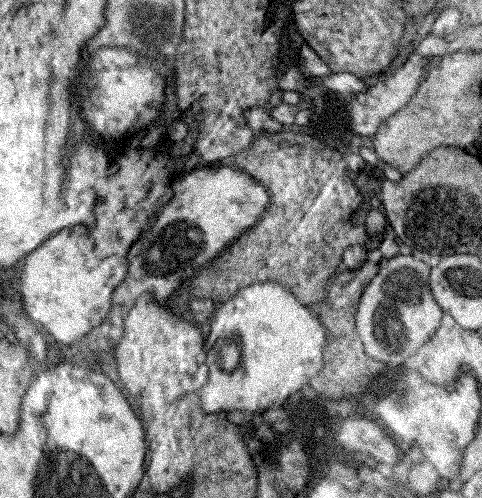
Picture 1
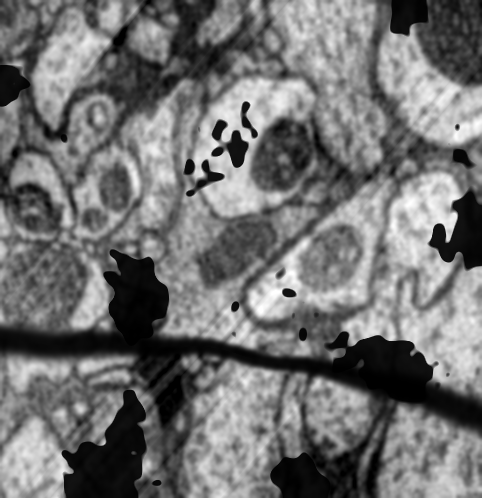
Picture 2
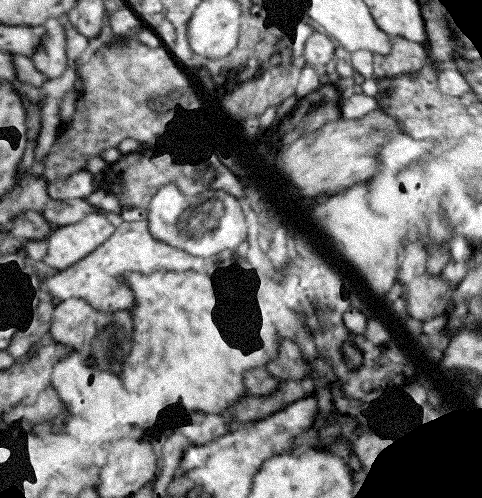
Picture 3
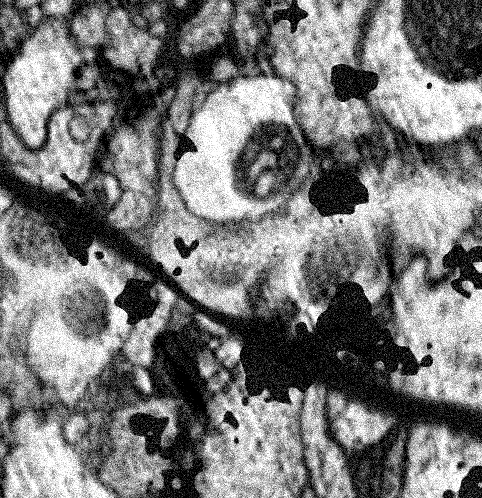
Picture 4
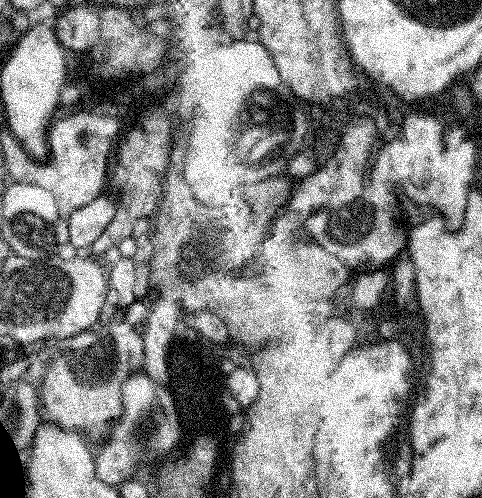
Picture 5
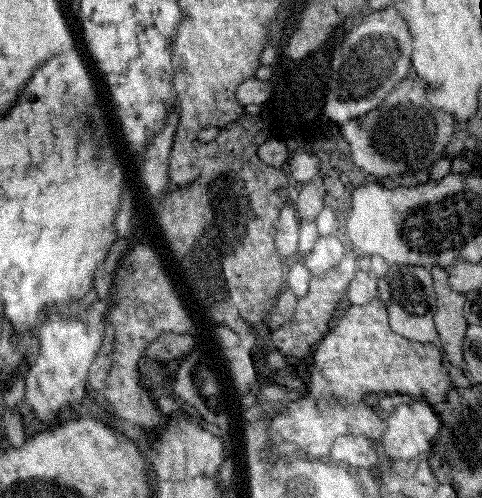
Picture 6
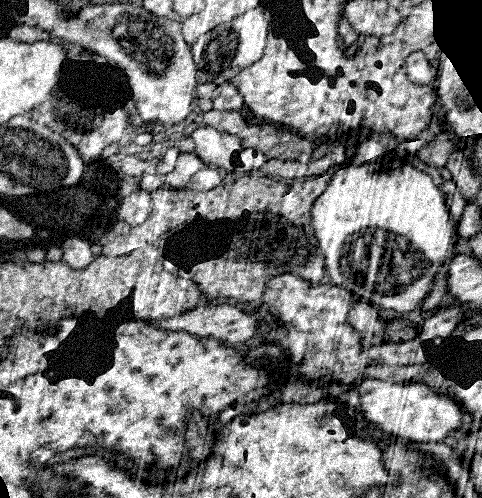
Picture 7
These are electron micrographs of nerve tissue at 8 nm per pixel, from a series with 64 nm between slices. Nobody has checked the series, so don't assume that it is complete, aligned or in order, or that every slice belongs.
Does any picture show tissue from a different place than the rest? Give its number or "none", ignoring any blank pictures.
3

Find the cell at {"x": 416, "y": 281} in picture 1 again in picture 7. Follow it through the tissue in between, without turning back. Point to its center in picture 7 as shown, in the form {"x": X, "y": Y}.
{"x": 225, "y": 97}

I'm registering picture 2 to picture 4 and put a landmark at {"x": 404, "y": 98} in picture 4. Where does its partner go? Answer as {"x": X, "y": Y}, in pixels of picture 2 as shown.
{"x": 417, "y": 99}

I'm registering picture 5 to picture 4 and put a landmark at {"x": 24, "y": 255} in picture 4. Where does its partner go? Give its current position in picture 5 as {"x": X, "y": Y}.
{"x": 18, "y": 321}

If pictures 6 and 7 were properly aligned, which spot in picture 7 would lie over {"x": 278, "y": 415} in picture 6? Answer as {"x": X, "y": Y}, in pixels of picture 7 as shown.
{"x": 396, "y": 137}

